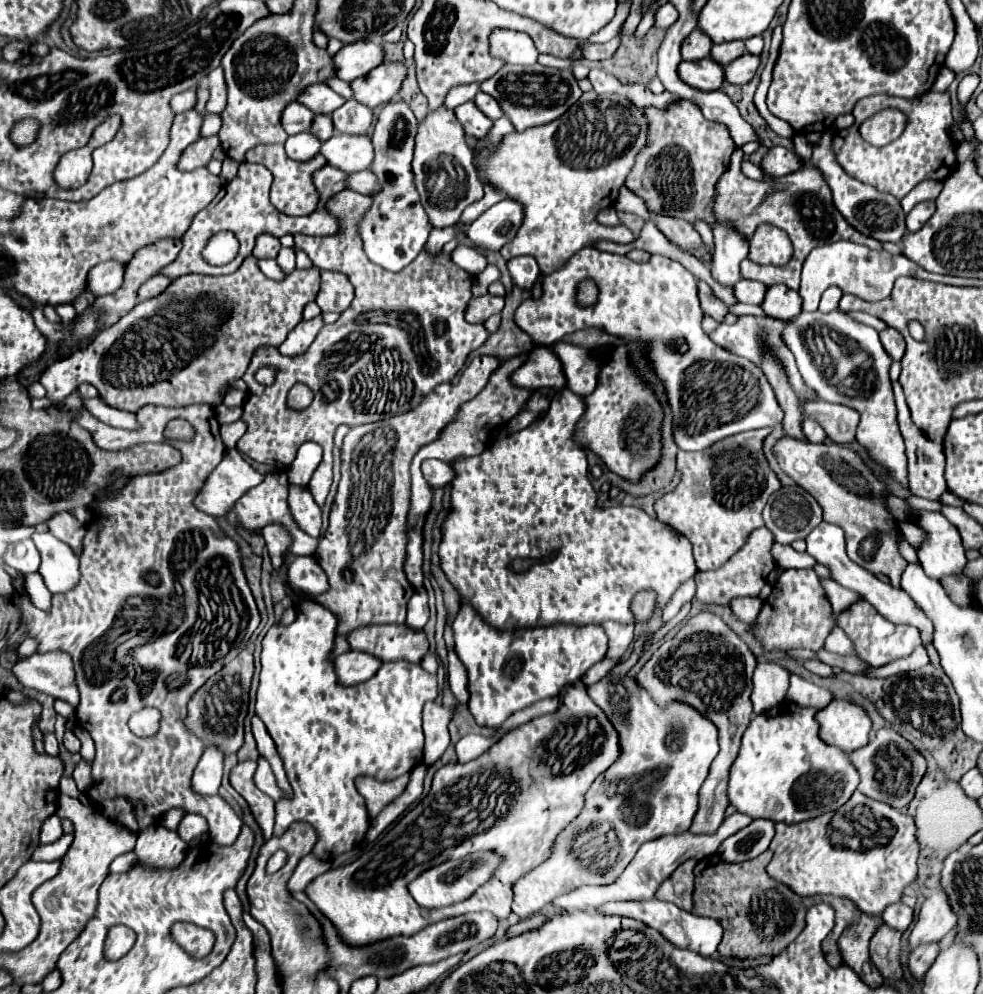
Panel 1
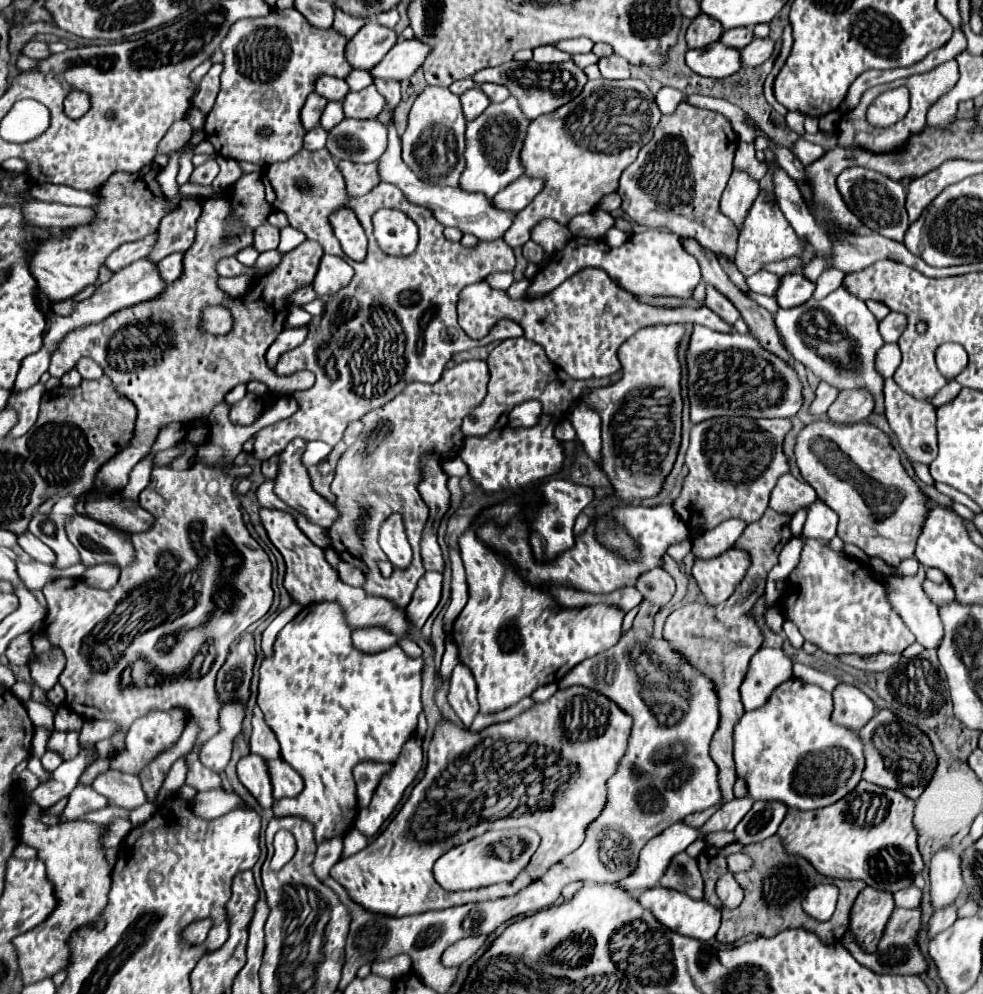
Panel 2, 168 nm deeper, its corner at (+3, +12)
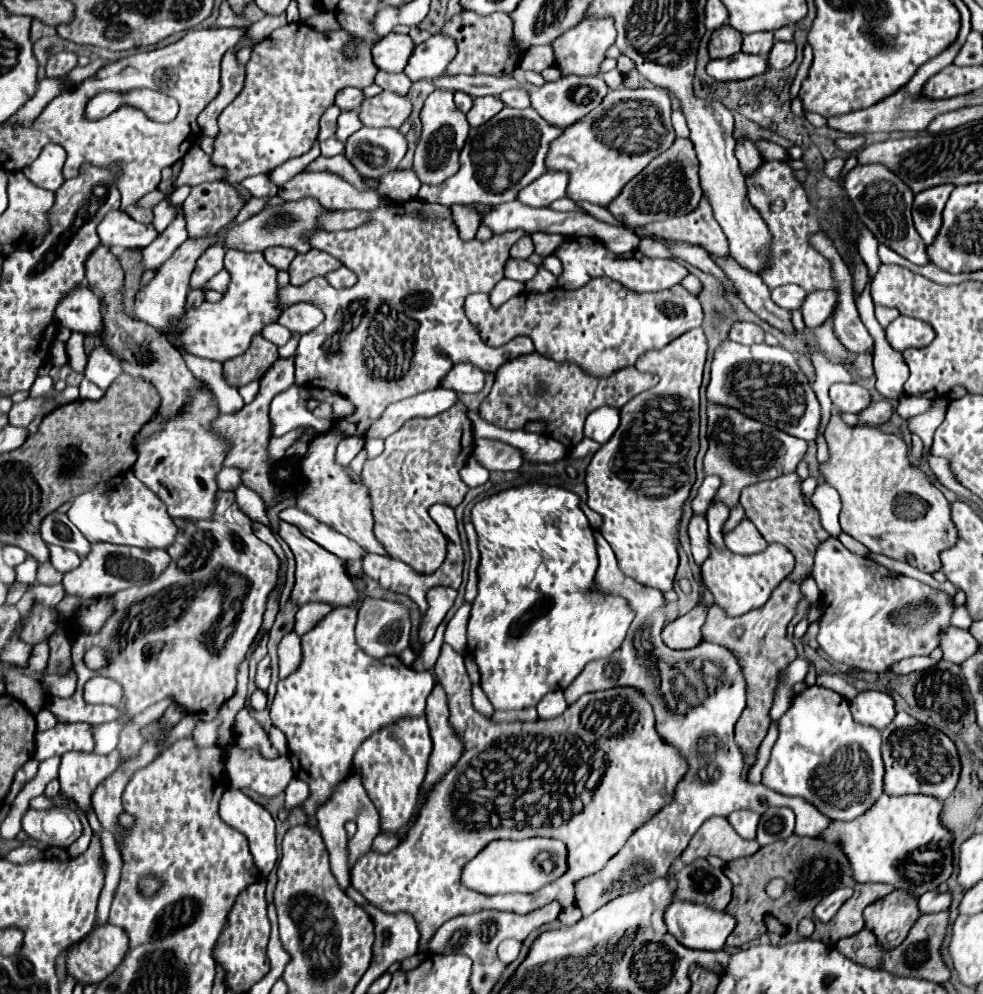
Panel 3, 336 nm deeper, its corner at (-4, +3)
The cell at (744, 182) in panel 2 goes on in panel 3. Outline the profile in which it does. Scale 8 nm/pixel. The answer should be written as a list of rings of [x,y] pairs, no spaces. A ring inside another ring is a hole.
[[[746,138],[736,140],[736,158],[740,162],[740,170],[746,176],[750,176],[758,168],[758,164],[762,162],[762,158],[756,150],[756,144],[752,140],[746,140]]]

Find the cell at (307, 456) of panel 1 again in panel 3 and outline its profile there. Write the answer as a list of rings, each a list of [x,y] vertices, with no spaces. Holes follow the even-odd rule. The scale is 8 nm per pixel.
[[[356,436],[344,438],[344,440],[338,444],[338,452],[336,452],[338,462],[344,464],[344,466],[348,466],[348,464],[352,462],[352,458],[364,448],[364,442],[366,442],[364,436],[360,436],[360,438],[356,438]]]

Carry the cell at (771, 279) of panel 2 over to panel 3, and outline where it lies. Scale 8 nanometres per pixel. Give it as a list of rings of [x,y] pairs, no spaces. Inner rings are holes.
[[[796,284],[778,286],[770,294],[772,294],[772,300],[786,310],[800,310],[800,306],[806,298],[806,292],[802,290],[802,286],[796,286]]]

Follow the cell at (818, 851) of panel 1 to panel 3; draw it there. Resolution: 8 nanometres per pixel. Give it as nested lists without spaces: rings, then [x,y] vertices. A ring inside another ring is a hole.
[[[882,794],[882,798],[868,810],[864,816],[852,820],[852,822],[832,822],[828,830],[820,838],[830,842],[840,842],[844,854],[848,856],[854,872],[856,882],[884,882],[892,884],[894,888],[908,890],[916,896],[922,896],[928,890],[936,890],[942,882],[946,882],[952,876],[954,864],[952,864],[952,832],[946,830],[940,822],[944,802],[938,798],[926,796],[926,794],[910,794],[910,796],[888,796]]]

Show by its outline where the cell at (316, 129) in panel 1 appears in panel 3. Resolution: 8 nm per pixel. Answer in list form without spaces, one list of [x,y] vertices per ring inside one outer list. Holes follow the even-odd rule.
[[[358,110],[354,112],[342,112],[338,118],[338,130],[336,130],[336,138],[340,142],[346,142],[356,130],[362,128],[362,122],[358,118]]]

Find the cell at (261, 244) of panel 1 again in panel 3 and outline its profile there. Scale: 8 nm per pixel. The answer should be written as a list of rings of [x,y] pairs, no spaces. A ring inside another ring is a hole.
[[[268,248],[268,250],[264,250],[266,260],[278,270],[288,270],[288,266],[296,254],[298,252],[292,248]]]

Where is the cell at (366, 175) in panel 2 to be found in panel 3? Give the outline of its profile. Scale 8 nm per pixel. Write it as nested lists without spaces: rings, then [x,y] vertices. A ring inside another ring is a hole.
[[[394,170],[380,178],[378,192],[386,194],[390,200],[408,202],[408,200],[416,198],[420,184],[422,182],[418,180],[418,176],[412,170]]]

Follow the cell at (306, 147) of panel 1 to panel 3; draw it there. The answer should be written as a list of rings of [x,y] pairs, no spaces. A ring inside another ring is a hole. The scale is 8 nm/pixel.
[[[330,138],[330,140],[322,142],[320,148],[322,148],[322,156],[328,156],[328,158],[344,152],[344,144],[342,144],[338,138]]]

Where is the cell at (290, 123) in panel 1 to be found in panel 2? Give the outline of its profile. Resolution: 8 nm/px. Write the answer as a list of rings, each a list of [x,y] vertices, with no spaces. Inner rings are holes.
[[[311,93],[307,97],[305,105],[301,107],[301,123],[305,129],[313,129],[319,125],[319,117],[321,117],[325,105],[327,105],[327,101],[317,93]]]

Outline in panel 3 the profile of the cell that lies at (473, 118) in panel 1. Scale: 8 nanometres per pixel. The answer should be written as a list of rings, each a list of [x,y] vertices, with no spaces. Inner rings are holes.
[[[484,96],[484,98],[476,98],[474,106],[470,108],[470,112],[466,114],[470,126],[482,126],[484,122],[488,122],[492,116],[496,116],[500,110],[504,108],[504,102],[498,96]]]

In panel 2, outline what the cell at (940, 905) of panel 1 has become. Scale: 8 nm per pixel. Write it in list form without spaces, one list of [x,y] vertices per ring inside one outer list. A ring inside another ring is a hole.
[[[939,851],[929,865],[929,895],[933,911],[953,905],[963,891],[963,879],[959,871],[961,859],[953,851]]]

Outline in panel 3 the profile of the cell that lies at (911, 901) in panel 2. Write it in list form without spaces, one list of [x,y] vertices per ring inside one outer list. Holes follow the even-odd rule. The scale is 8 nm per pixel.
[[[930,890],[926,894],[920,896],[920,910],[924,914],[930,914],[930,912],[940,912],[940,910],[948,910],[952,904],[952,892],[938,892],[938,890]]]

